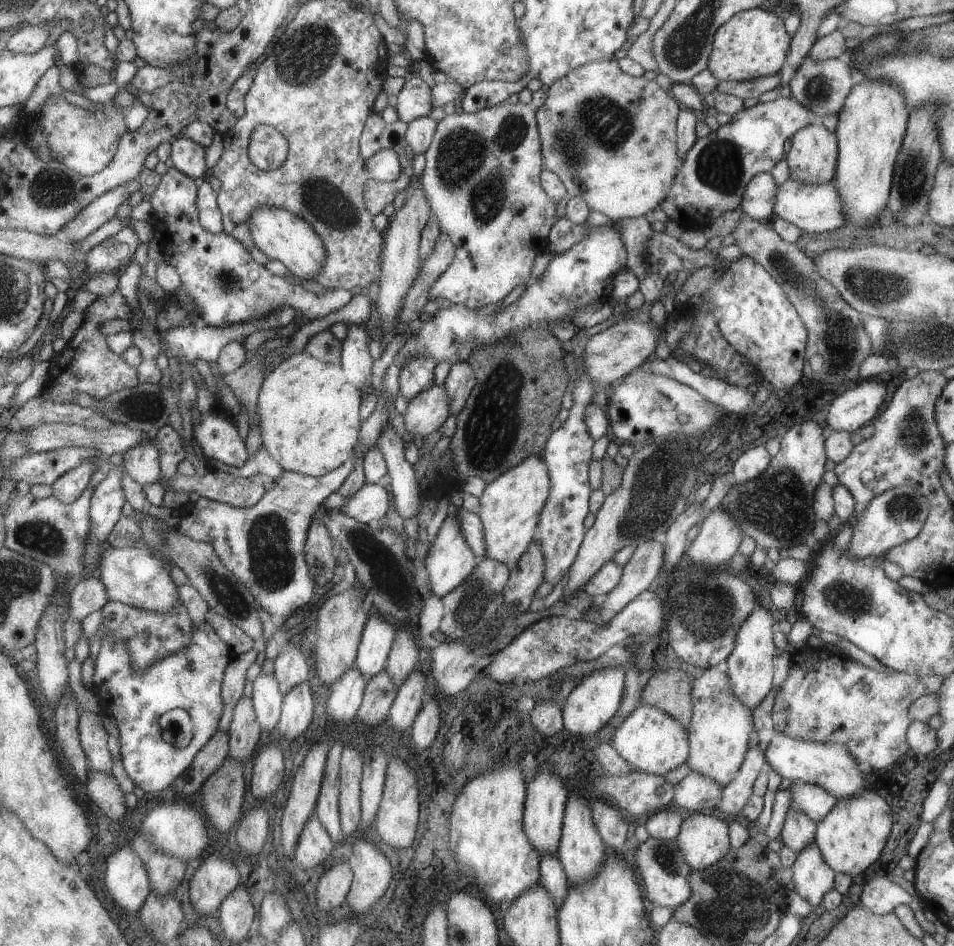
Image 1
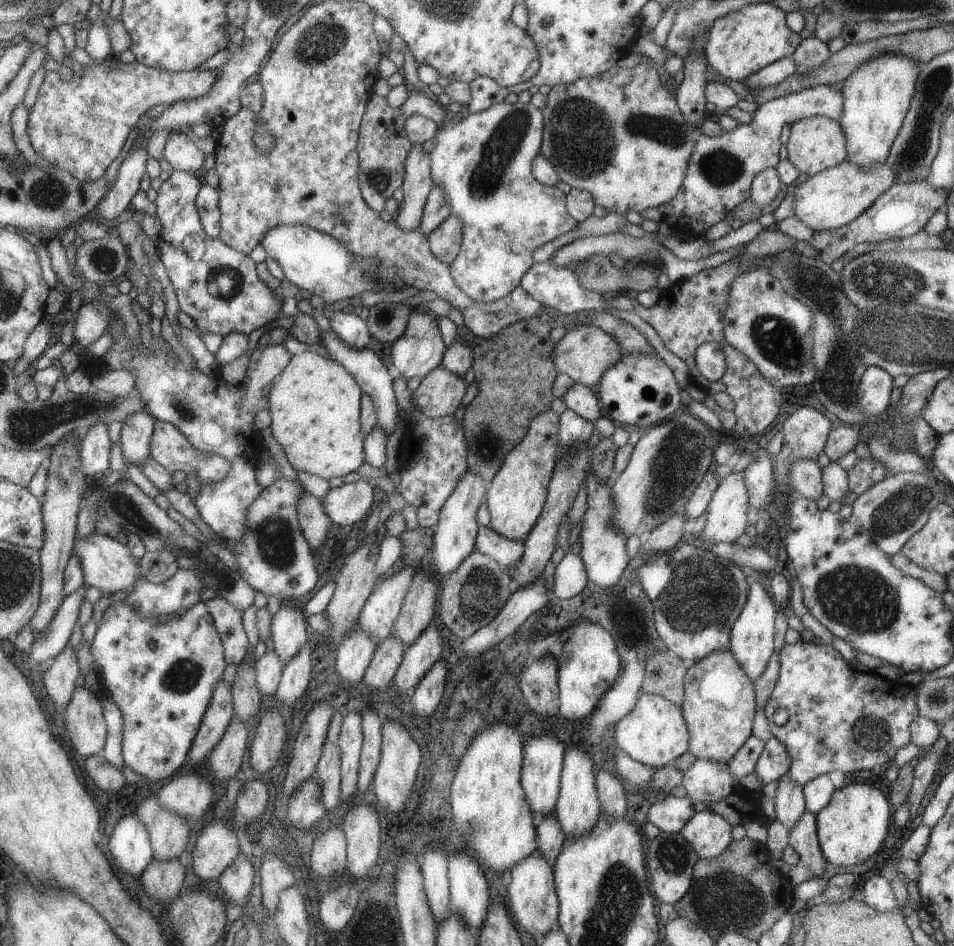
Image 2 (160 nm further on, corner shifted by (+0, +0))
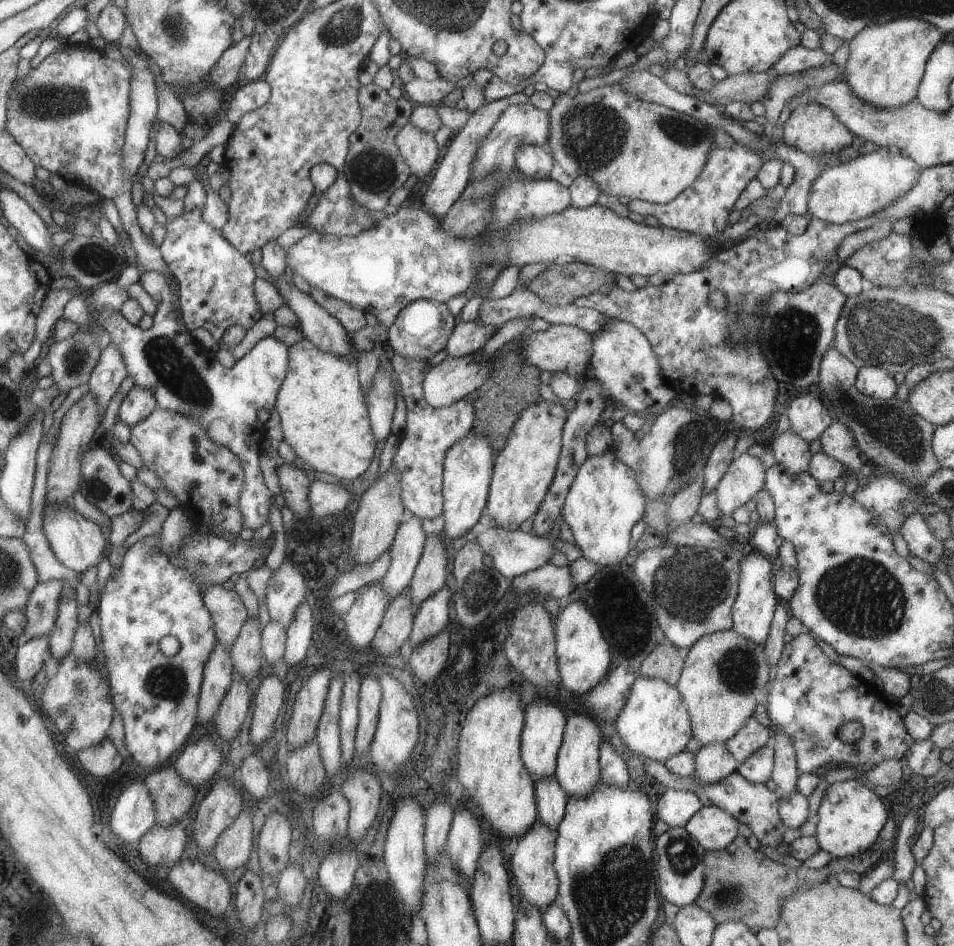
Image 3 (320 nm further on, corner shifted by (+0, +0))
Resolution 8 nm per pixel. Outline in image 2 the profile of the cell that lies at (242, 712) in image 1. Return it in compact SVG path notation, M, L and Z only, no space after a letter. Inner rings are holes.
M241 661L236 666L233 682L230 686L232 694L232 709L241 719L246 721L253 716L261 704L262 694L256 687L256 674L254 664Z

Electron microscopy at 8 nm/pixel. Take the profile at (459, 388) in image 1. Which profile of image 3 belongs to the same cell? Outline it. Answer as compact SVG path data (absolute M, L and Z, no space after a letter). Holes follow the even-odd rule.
M460 321L453 328L443 350L449 358L463 358L481 349L490 340L494 330L490 325L479 326L475 322Z

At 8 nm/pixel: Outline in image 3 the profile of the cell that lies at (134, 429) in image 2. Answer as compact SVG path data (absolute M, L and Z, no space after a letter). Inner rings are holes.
M134 385L123 397L117 417L119 422L131 430L131 426L143 421L143 418L147 418L155 408L156 402L151 392Z

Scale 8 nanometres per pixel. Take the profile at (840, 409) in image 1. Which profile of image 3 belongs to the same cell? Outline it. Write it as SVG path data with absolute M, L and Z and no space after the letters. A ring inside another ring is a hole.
M879 366L859 368L855 387L860 394L879 400L891 399L897 390L892 376Z

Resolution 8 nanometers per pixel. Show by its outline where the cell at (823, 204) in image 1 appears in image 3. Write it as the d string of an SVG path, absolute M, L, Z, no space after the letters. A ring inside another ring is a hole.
M879 147L847 163L827 166L811 184L807 211L812 218L828 224L841 225L866 218L905 194L917 182L919 170L911 158L889 147Z

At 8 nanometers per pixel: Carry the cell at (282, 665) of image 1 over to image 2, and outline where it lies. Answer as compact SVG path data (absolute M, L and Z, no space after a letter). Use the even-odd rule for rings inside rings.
M280 606L270 618L270 637L274 651L284 665L303 643L307 643L307 624L299 606Z

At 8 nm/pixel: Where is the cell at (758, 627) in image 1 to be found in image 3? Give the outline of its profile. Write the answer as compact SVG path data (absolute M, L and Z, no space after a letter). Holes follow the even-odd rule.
M748 545L747 547L748 553L745 554L745 560L741 560L741 564L738 564L740 571L738 594L731 606L731 630L735 634L743 636L745 640L763 646L768 638L775 606L778 604L779 599L774 594L769 560L761 552L757 552L757 550Z

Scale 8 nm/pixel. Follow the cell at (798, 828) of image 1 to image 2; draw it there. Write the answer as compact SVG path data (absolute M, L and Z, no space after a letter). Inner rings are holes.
M788 772L783 773L776 781L774 818L789 830L806 810L802 786L791 780Z

